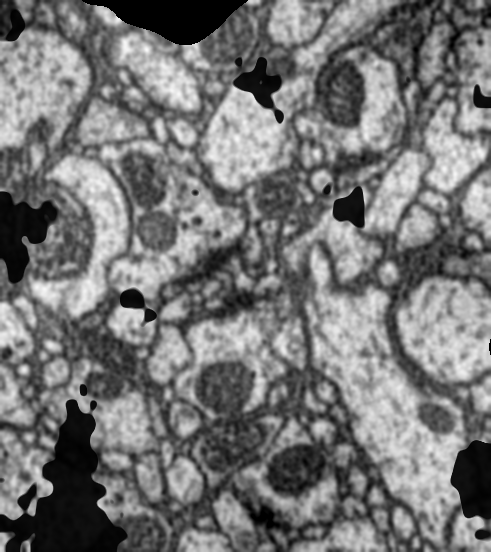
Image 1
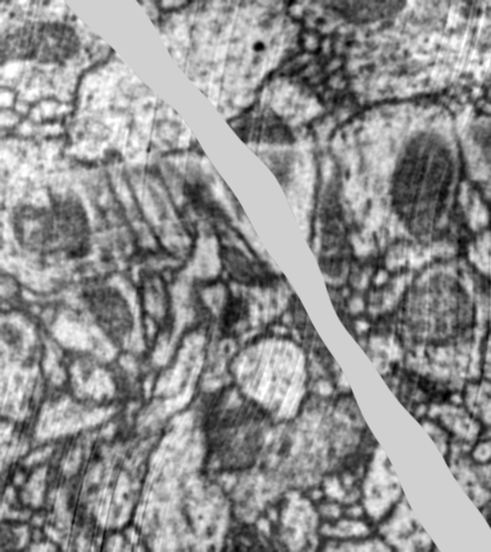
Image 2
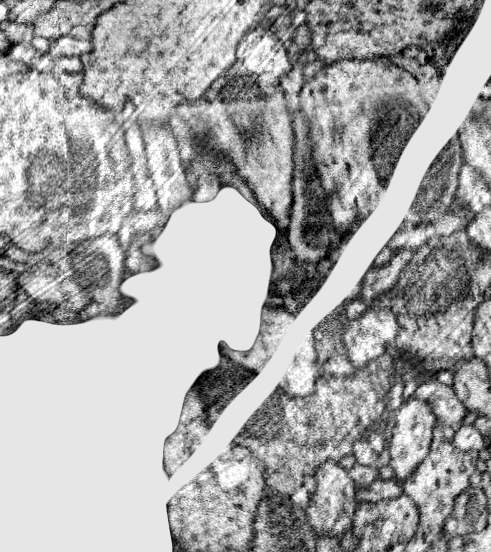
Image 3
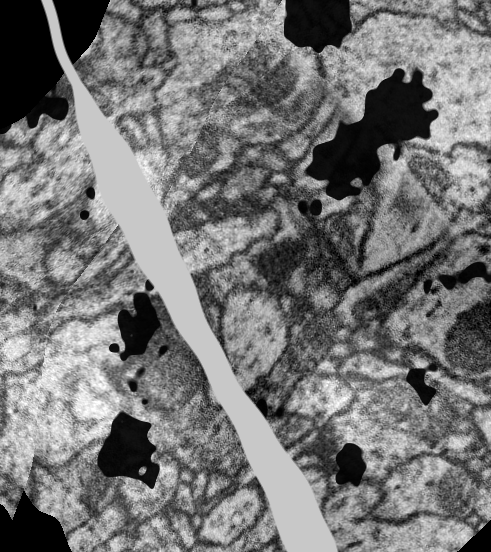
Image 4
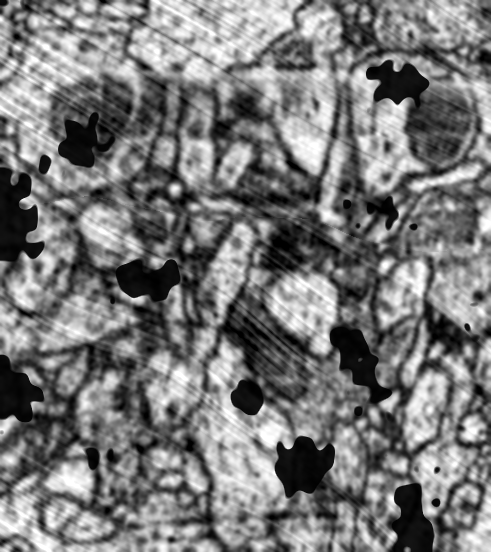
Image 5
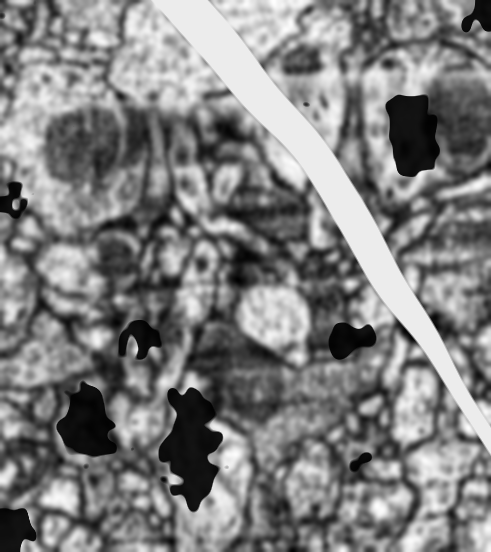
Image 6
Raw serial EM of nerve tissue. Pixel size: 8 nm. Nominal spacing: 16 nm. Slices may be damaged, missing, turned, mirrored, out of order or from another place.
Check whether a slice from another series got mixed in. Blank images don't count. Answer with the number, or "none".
1

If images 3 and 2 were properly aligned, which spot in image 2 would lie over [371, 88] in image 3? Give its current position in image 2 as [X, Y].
[405, 126]

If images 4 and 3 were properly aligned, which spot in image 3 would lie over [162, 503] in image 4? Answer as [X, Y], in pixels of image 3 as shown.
[351, 499]

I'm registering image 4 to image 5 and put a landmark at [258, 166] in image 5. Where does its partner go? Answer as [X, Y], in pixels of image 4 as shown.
[347, 217]

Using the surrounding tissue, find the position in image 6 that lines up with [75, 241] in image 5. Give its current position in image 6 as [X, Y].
[36, 287]

